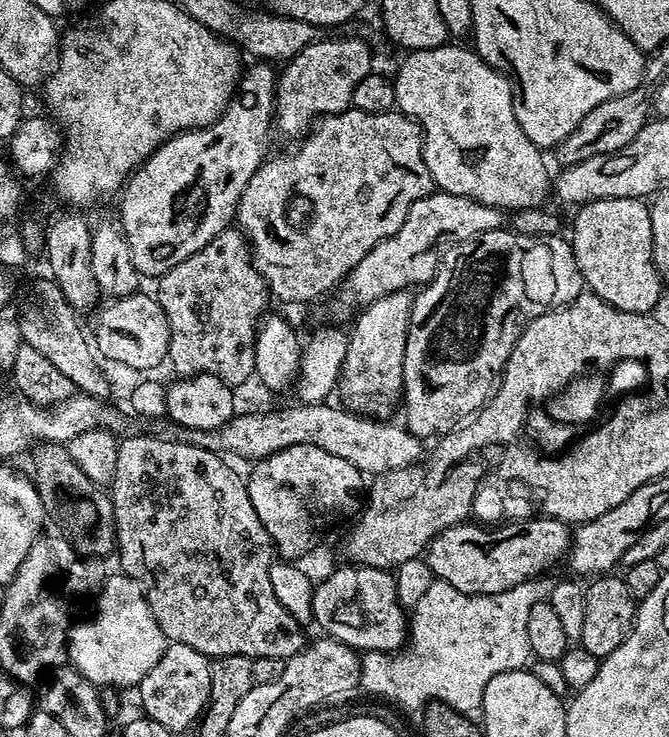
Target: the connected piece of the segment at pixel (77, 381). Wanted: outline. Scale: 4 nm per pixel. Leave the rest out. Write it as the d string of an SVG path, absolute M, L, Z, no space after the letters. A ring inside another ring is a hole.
M45 276L29 288L22 300L20 314L16 316L21 341L49 359L52 366L71 380L79 393L109 399L110 381L104 378L101 363L91 343L86 342L76 316L77 311L69 306L68 299L55 280Z

